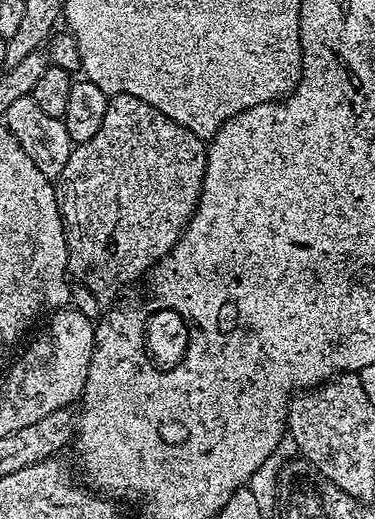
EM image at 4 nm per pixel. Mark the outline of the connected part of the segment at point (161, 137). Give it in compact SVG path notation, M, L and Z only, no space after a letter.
M121 94L110 97L107 101L105 118L101 121L101 130L89 142L74 145L69 154L69 162L65 162L65 170L61 170L57 181L57 195L59 197L59 213L63 219L65 230L65 242L67 243L67 271L80 285L87 287L101 302L111 302L122 288L138 282L142 276L150 273L151 269L159 263L161 257L173 250L173 246L181 238L186 230L187 223L195 213L199 205L199 191L205 178L205 166L207 165L207 144L193 130L185 130L173 118L165 118L161 110L149 106L149 102L141 102L141 98L133 98L133 94Z

